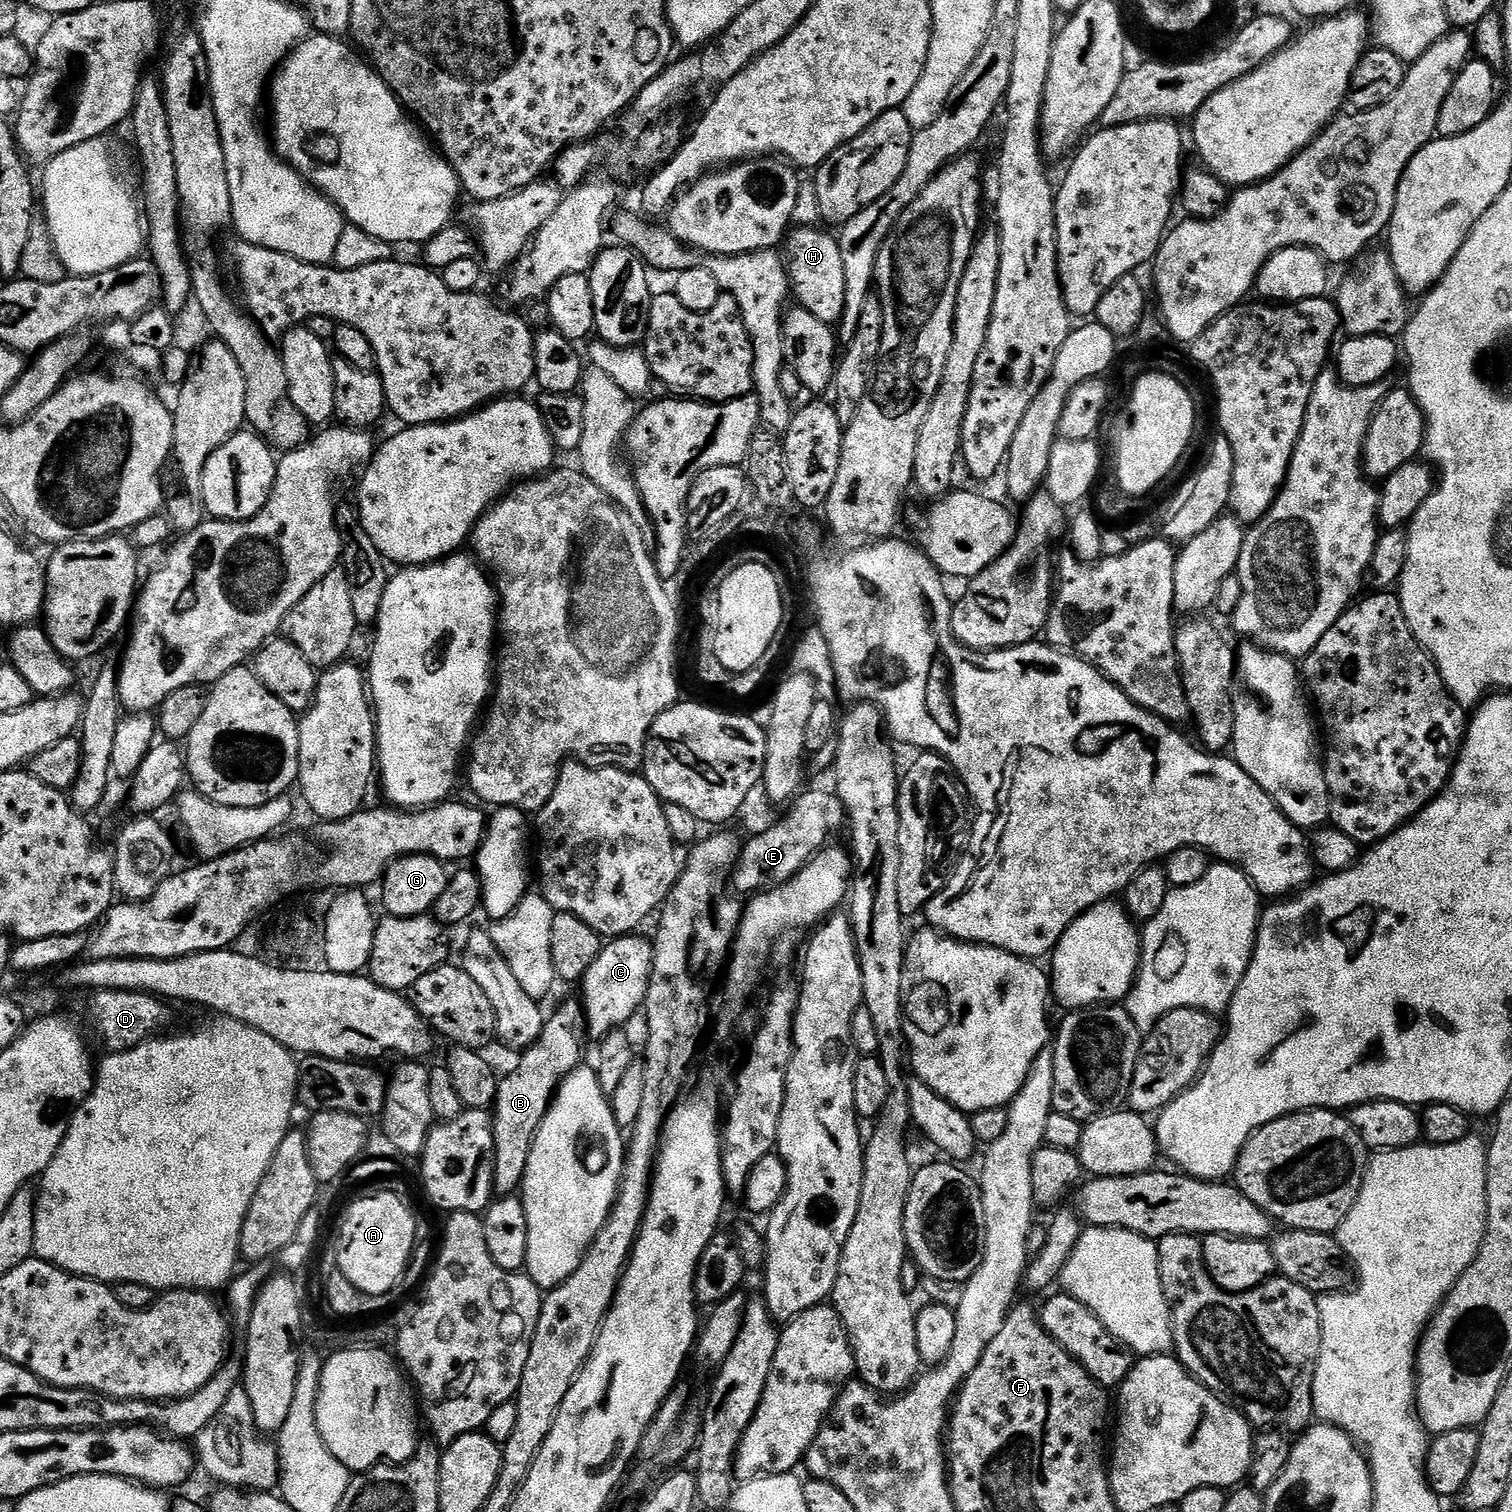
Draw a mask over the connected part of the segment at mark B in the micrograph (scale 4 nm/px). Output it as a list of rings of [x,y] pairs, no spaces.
[[[579,999],[568,1000],[556,1013],[544,1021],[540,1037],[519,1053],[520,1061],[509,1076],[500,1076],[500,1085],[494,1105],[494,1182],[497,1197],[511,1196],[521,1191],[526,1162],[530,1158],[530,1146],[536,1137],[542,1118],[546,1118],[552,1106],[561,1080],[581,1067],[584,1056],[584,1040],[588,1036],[588,1023],[584,1006]]]

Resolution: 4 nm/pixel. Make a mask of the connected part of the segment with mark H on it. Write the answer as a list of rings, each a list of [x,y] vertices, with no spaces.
[[[797,227],[787,237],[786,267],[791,291],[798,299],[799,307],[810,310],[814,318],[836,326],[843,321],[846,310],[846,269],[842,267],[840,241],[828,232],[819,232],[819,227]]]

